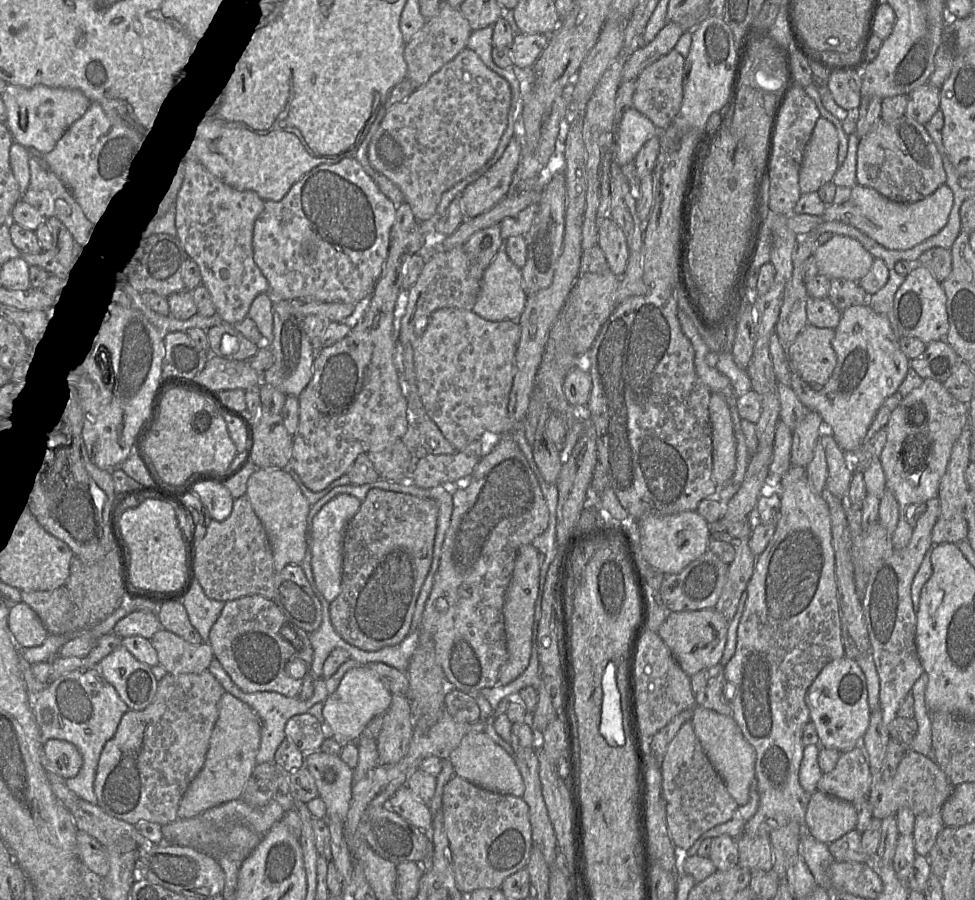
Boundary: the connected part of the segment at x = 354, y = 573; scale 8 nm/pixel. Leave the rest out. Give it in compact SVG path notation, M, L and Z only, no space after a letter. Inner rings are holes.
M371 489L361 502L355 516L346 526L343 539L342 584L339 595L330 602L330 617L335 631L349 644L366 651L376 651L386 646L400 644L410 632L413 613L421 587L429 573L433 559L434 540L438 520L438 505L428 498L421 498L408 494Z

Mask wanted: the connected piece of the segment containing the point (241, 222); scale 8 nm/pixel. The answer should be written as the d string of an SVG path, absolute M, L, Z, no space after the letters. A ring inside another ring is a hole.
M187 175L185 176L185 183L183 185L182 199L173 217L173 242L176 246L180 246L187 256L197 264L202 277L202 286L208 290L212 302L216 308L216 314L220 316L223 322L232 325L233 327L247 318L250 306L257 296L268 295L268 284L254 261L252 244L255 221L264 210L265 207L263 201L253 192L240 192L222 183L212 185L207 177Z

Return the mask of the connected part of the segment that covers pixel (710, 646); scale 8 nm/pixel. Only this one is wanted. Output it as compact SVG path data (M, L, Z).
M714 607L682 612L670 612L658 630L658 635L670 649L681 669L690 677L720 663L729 622Z

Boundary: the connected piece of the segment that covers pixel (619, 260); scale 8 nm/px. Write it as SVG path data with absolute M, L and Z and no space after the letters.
M609 217L604 218L599 225L597 244L604 253L609 270L621 277L627 267L629 249L624 232Z

